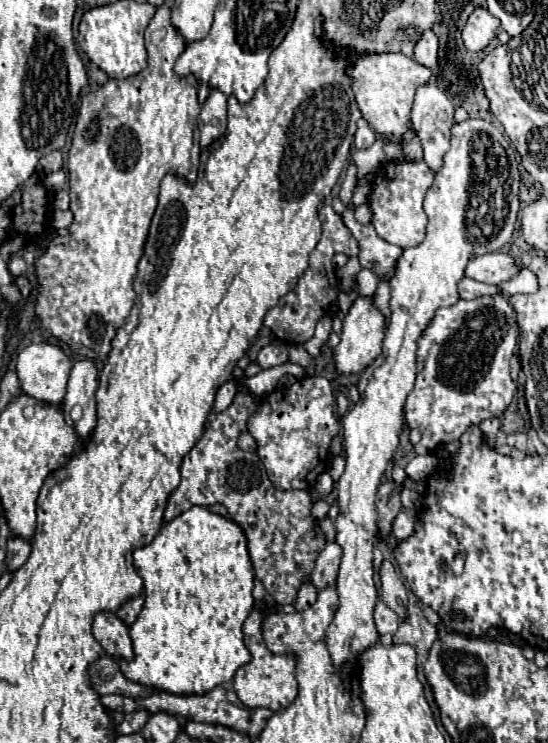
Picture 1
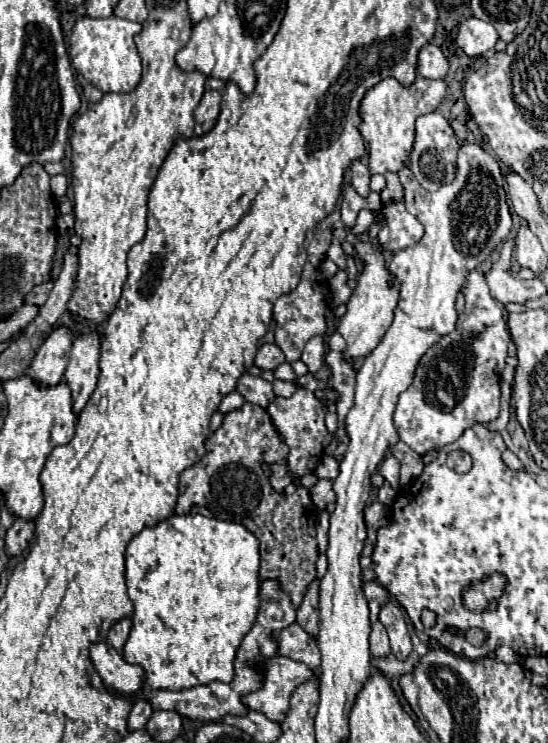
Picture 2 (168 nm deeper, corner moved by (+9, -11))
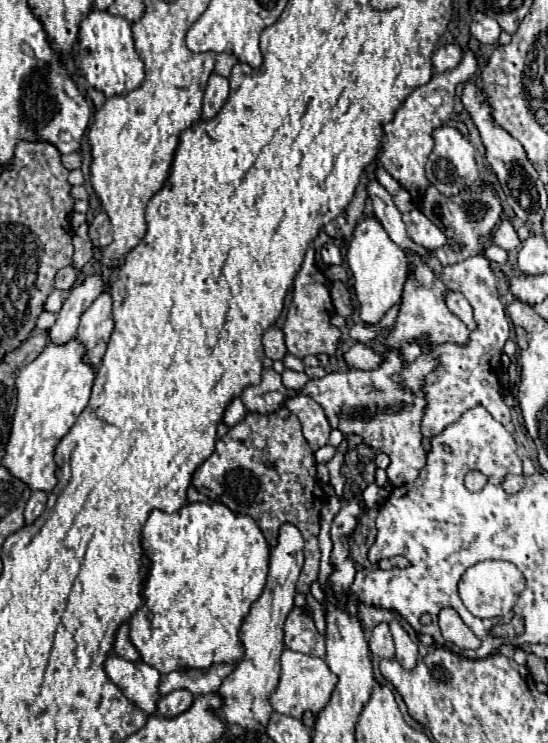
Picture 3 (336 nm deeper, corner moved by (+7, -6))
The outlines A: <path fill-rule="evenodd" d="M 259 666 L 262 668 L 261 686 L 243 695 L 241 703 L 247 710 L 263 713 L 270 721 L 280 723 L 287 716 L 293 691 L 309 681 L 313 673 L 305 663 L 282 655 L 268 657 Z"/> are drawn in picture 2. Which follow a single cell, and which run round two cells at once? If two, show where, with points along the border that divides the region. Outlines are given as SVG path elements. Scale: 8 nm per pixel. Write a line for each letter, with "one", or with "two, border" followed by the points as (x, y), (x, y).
A: one

